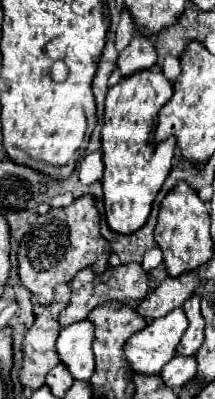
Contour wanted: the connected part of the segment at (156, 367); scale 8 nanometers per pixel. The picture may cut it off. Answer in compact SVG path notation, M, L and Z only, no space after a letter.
M175 309L165 317L153 319L145 329L129 337L123 351L131 373L159 375L163 365L175 357L175 347L179 345L185 329L185 313Z

